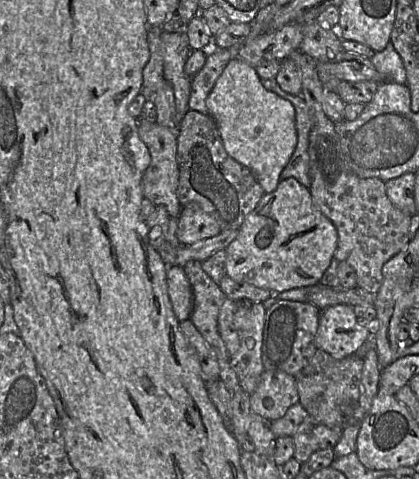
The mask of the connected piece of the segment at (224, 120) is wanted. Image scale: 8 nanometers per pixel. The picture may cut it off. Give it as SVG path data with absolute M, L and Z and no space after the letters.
M236 56L227 63L218 77L206 99L206 107L208 114L215 120L227 153L253 173L265 193L274 192L281 181L280 175L292 157L298 142L293 105L264 88L255 68Z

